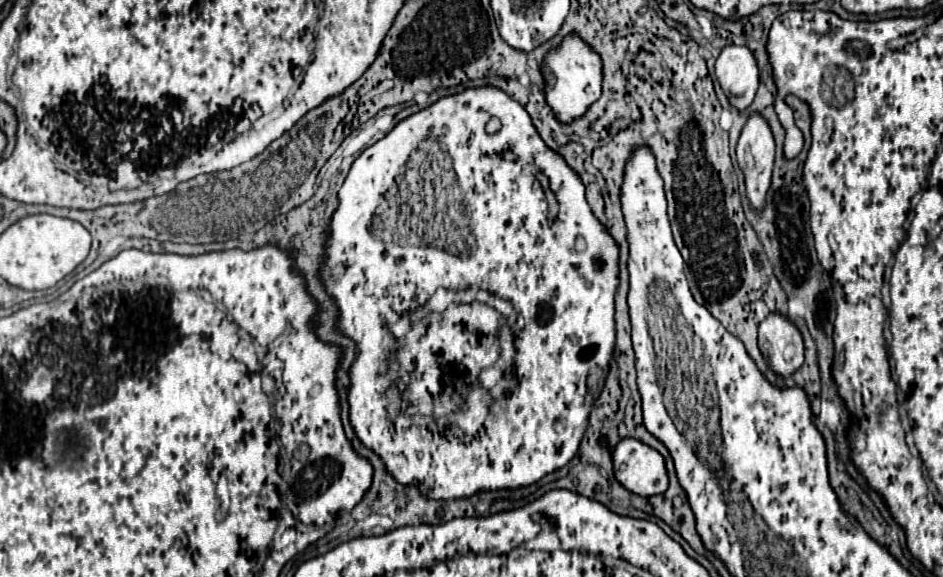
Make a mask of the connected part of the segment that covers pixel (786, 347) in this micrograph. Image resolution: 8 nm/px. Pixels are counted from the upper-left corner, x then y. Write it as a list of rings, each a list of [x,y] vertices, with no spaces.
[[[770,313],[758,329],[758,347],[770,369],[780,377],[790,377],[804,363],[804,343],[792,321],[780,313]]]

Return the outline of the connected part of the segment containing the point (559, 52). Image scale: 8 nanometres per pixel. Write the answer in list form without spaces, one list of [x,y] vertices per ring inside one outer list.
[[[570,35],[562,41],[558,49],[546,55],[544,59],[544,79],[546,79],[546,101],[554,109],[560,121],[572,121],[588,109],[598,97],[602,89],[602,61],[598,53],[588,49],[580,37]]]

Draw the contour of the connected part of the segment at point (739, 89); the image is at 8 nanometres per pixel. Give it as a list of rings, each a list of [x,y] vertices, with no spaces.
[[[726,45],[716,59],[716,79],[730,105],[744,111],[758,89],[758,67],[750,49]]]

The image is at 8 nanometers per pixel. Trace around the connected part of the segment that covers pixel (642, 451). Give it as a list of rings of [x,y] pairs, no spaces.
[[[624,439],[616,447],[614,475],[628,491],[640,497],[660,495],[668,489],[664,457],[636,439]]]

